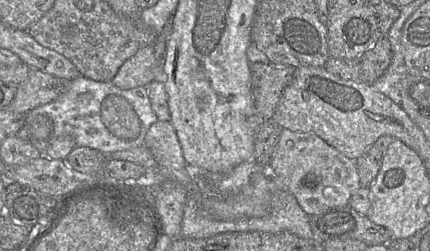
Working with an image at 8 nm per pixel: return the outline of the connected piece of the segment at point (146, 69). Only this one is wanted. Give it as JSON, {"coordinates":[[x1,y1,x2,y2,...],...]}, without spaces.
{"coordinates":[[153,45,141,46,122,64,111,83,120,89,132,89,147,86,159,76,164,77,164,71,155,58]]}

